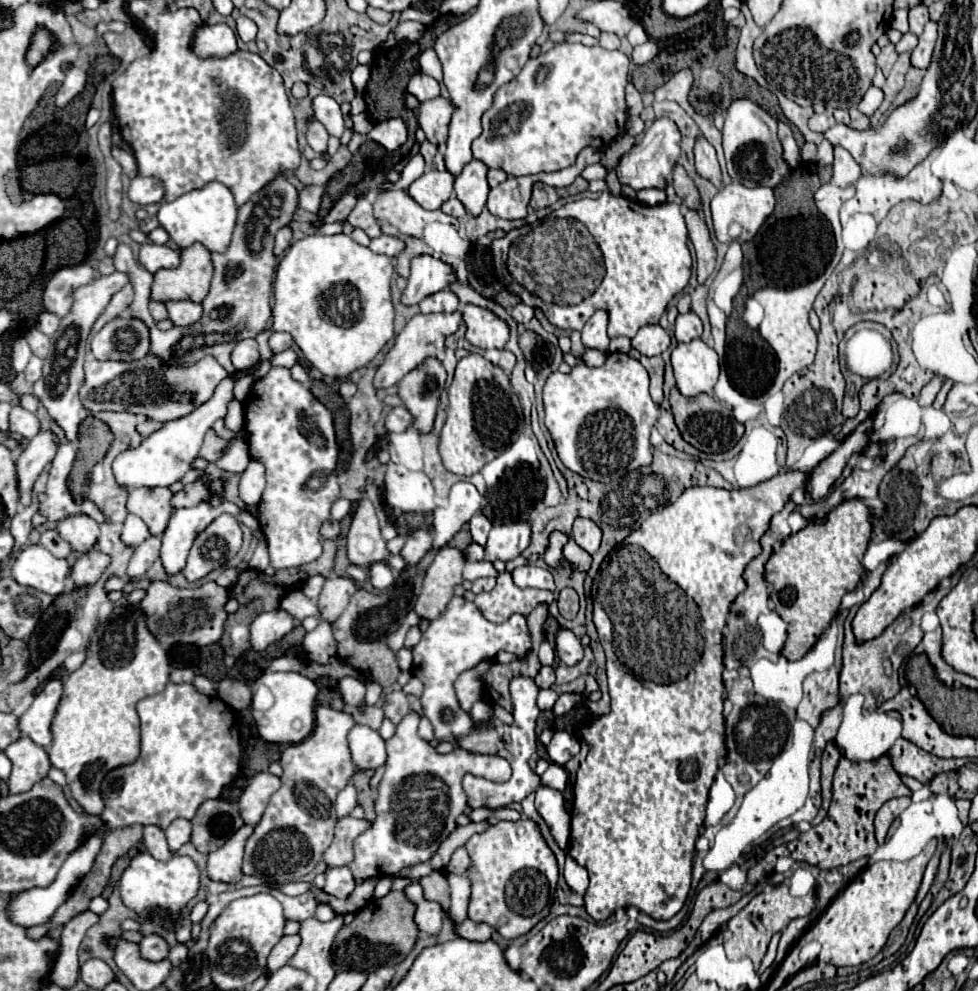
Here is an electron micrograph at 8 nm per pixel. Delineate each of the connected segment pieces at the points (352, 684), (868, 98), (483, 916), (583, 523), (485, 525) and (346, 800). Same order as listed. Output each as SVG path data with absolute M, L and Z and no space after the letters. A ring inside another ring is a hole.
M344 677L340 679L338 683L340 687L340 693L344 697L344 703L348 707L360 707L364 705L364 695L366 695L366 687L360 679L354 679L354 677Z
M872 85L872 87L868 89L868 93L864 95L864 99L860 101L858 109L860 109L862 113L866 113L866 115L872 115L872 113L876 113L876 111L878 111L878 107L880 107L882 99L884 99L882 89L878 89L878 87L874 87L874 85Z
M520 819L520 821L498 821L496 825L490 825L484 833L472 835L466 845L470 853L472 867L470 867L470 881L472 881L472 897L470 897L470 907L468 907L468 917L478 923L488 923L492 925L502 937L514 939L520 935L526 935L538 921L542 921L551 910L551 902L554 899L554 893L558 882L558 865L554 853L548 849L546 841L540 835L540 829L534 821L530 819ZM532 867L536 871L544 871L544 875L550 881L550 891L552 891L550 903L532 917L518 915L508 909L504 901L504 887L510 881L510 877L520 871Z
M576 519L572 527L572 539L590 555L594 555L602 541L602 531L592 519Z
M476 515L476 517L470 519L468 525L470 525L470 533L472 533L474 543L484 545L484 541L488 539L488 533L490 533L490 529L492 529L492 523L490 523L484 515Z
M348 783L336 797L336 813L338 817L350 815L350 811L356 807L356 789L352 783Z

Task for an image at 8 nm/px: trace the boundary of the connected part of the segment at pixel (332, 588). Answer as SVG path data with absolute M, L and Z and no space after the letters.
M338 575L328 577L318 599L318 609L322 619L328 623L334 623L340 617L340 613L346 609L356 589L358 589L356 583L348 577L338 577Z

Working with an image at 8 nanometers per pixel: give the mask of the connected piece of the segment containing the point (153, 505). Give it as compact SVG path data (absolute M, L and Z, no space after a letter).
M138 487L128 493L126 509L138 515L154 535L160 535L172 515L170 497L172 491L168 487Z

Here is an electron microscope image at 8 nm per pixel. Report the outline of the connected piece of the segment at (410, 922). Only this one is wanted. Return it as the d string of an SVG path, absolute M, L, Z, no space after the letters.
M390 891L382 899L370 899L366 907L356 913L350 925L344 925L332 945L332 965L336 971L374 973L386 965L398 965L414 949L418 941L418 927L414 923L416 903L408 901L402 891Z

